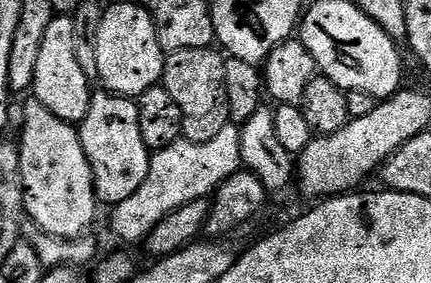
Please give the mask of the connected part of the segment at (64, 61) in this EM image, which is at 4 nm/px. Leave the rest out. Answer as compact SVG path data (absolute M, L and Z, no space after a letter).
M56 16L48 24L48 32L44 32L44 44L40 44L33 97L44 104L44 108L48 108L52 116L71 124L80 124L84 116L88 116L92 97L90 86L91 79L84 76L84 68L80 68L80 60L76 60L73 17Z

